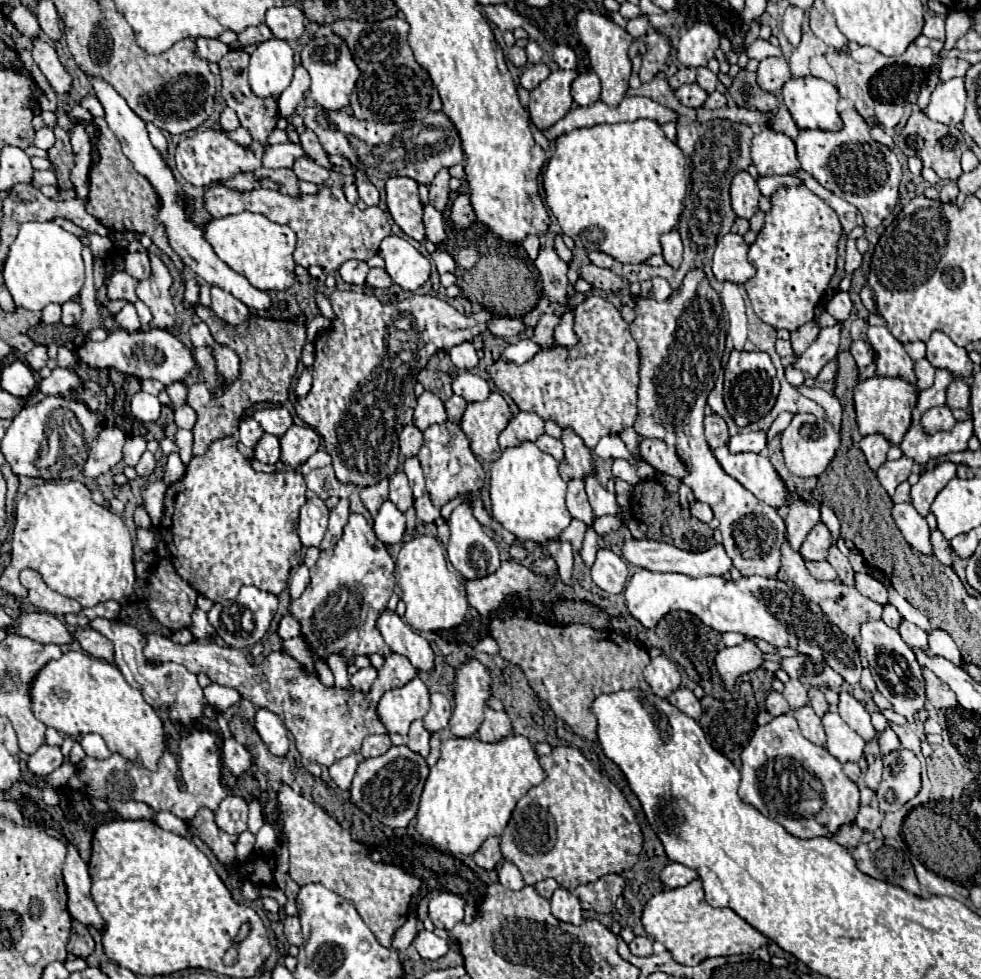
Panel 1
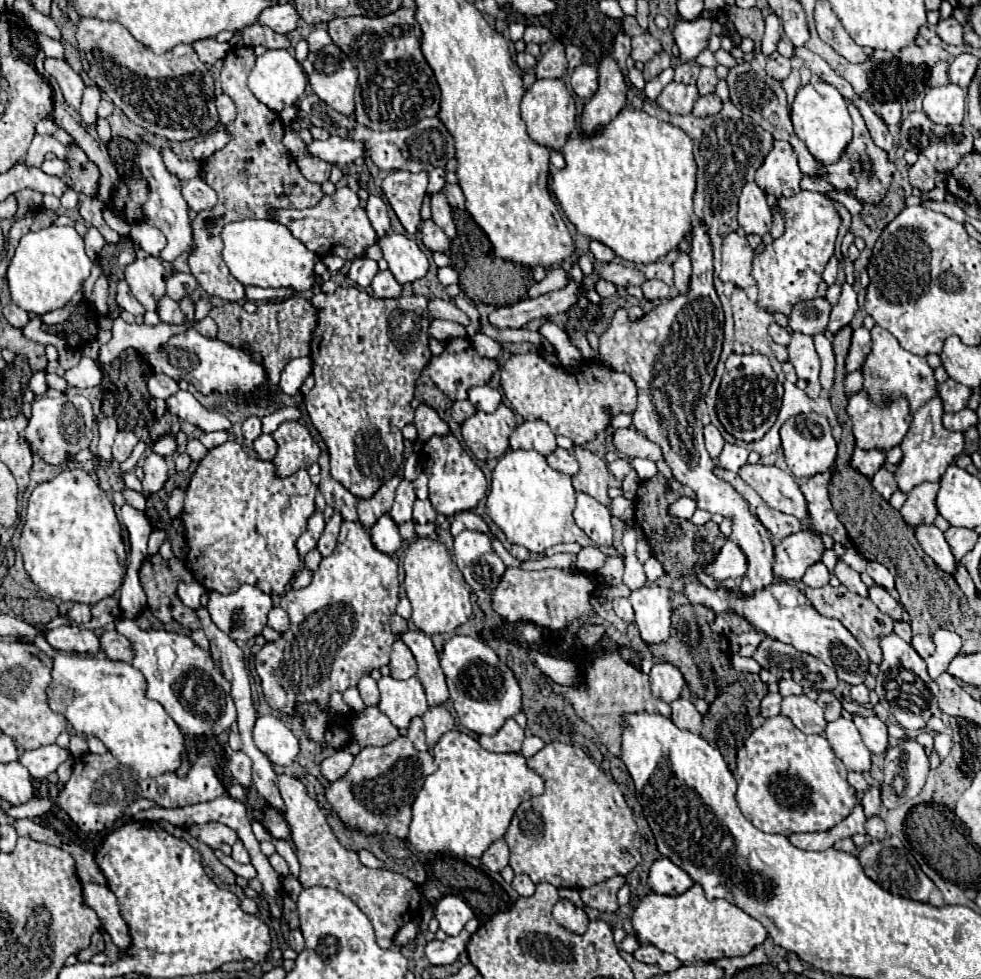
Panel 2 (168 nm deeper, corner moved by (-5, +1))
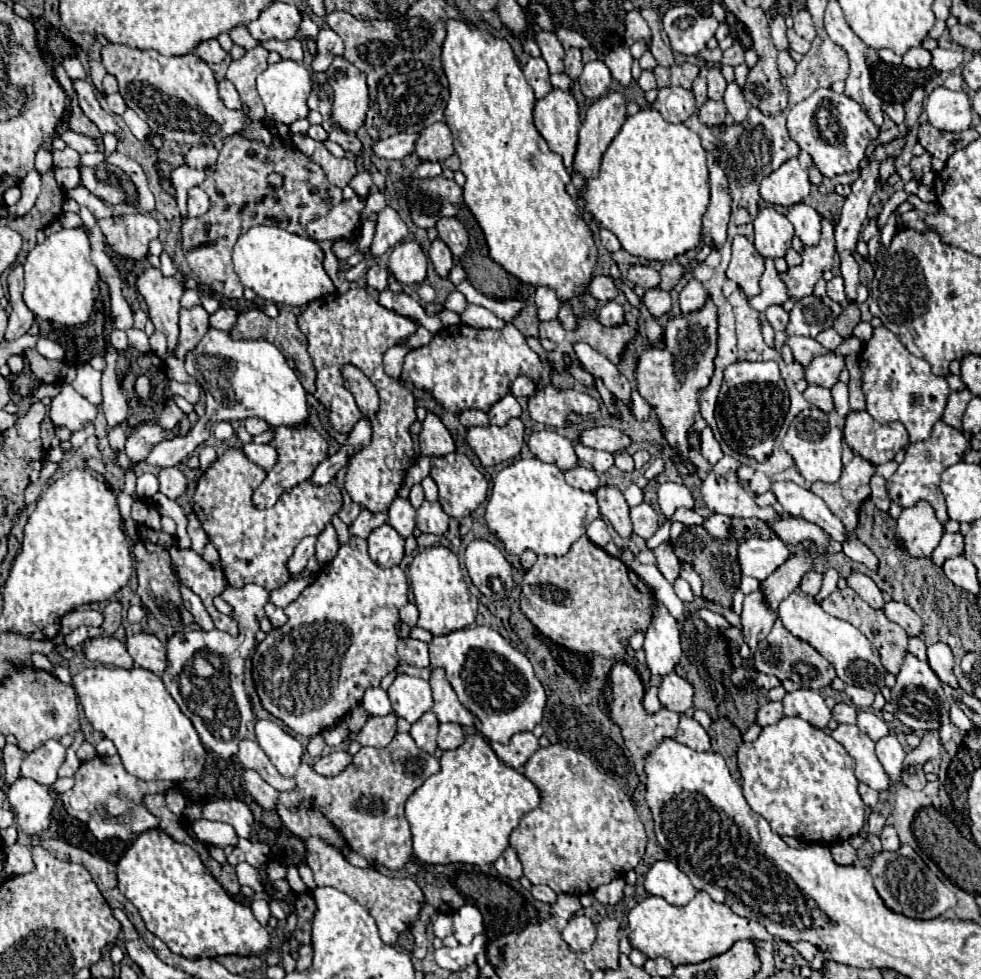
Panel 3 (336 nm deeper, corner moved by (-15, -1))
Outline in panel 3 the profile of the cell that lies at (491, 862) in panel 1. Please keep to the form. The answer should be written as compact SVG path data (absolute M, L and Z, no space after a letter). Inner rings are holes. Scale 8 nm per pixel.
M511 847L505 849L505 853L493 863L493 867L499 871L499 875L509 877L509 879L519 879L523 875L521 861L519 861L515 849L511 849Z

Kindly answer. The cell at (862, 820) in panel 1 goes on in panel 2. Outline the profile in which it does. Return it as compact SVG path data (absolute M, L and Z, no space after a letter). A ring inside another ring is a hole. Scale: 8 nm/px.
M871 817L871 819L867 819L865 829L867 829L867 835L869 835L871 839L885 839L885 823L883 823L881 817Z

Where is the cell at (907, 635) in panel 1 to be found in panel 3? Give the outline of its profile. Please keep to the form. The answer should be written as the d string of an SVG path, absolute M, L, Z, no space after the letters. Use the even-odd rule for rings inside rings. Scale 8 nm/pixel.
M933 643L927 647L927 657L931 669L937 673L937 677L945 683L949 683L953 689L959 687L957 679L953 675L953 653L947 643Z

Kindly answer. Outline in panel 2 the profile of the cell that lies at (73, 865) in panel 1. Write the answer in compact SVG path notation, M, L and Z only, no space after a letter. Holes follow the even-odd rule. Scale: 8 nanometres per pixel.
M83 883L83 897L85 903L99 915L103 929L111 935L113 943L127 951L131 947L131 935L129 935L129 925L119 913L117 897L105 887L105 885L95 885L95 883Z

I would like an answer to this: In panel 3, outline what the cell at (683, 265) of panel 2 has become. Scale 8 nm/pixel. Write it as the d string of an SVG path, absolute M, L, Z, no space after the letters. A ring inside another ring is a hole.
M691 277L691 279L687 281L687 285L685 285L685 287L681 289L681 293L679 293L679 305L681 305L681 311L683 311L683 313L695 311L695 309L703 307L705 299L707 299L705 287L703 287L695 277Z

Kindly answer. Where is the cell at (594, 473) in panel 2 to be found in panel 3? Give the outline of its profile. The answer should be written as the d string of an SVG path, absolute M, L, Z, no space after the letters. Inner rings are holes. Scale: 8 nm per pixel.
M601 485L593 491L599 503L601 515L615 527L615 531L627 539L631 537L631 519L629 519L629 505L623 499L623 493L617 487L611 485Z

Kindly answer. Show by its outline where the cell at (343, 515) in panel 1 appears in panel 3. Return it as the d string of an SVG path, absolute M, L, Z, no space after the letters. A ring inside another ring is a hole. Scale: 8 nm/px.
M329 523L329 525L323 529L323 533L319 535L319 541L317 541L315 557L317 557L319 565L327 565L327 563L337 555L337 549L339 549L337 531L335 531L335 527Z

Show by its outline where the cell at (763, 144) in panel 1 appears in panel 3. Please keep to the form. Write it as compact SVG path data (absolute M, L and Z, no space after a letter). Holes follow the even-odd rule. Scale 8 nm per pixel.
M797 157L785 161L777 171L761 181L761 199L769 205L791 207L801 203L811 189L807 169L801 167Z

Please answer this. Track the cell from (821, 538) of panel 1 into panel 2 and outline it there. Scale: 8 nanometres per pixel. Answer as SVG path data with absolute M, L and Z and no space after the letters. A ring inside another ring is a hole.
M799 531L787 535L781 543L775 545L773 573L775 581L799 581L809 565L817 563L823 555L823 543L817 535L809 531Z

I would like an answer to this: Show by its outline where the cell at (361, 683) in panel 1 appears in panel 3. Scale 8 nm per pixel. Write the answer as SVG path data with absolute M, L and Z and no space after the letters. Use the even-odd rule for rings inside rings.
M371 687L365 691L363 697L363 707L369 715L389 715L391 713L391 703L387 697L387 691L381 687Z

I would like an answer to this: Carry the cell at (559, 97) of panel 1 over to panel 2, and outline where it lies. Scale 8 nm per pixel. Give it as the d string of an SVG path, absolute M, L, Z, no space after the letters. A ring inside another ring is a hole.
M539 79L533 83L531 89L527 89L523 103L521 103L521 117L527 125L527 133L529 137L549 149L557 149L561 151L565 141L569 139L569 135L575 129L575 101L571 97L571 93L567 91L565 83L561 79Z

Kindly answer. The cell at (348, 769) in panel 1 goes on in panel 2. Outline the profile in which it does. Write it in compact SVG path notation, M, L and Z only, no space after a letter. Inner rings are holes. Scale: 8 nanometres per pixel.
M341 749L341 751L337 751L335 755L331 755L329 759L325 759L321 763L321 775L327 781L337 781L339 777L343 777L347 773L351 763L353 763L353 755L347 753L345 749Z

